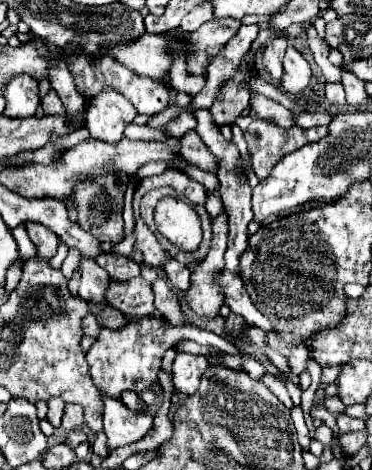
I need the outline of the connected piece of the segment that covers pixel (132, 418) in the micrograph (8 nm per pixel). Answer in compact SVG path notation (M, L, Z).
M104 397L104 433L108 437L108 449L118 449L144 439L152 427L154 417L146 411L130 411L120 399Z

